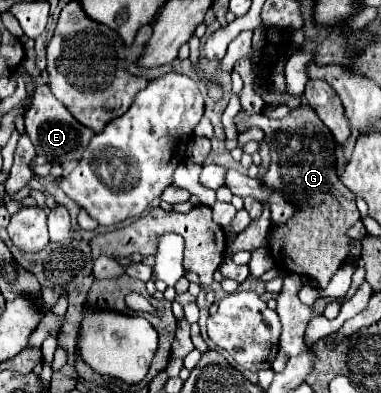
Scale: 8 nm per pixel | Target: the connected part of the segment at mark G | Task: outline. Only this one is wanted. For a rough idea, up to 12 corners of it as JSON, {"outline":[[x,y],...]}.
{"outline":[[301,103],[257,113],[271,147],[265,183],[301,211],[275,225],[279,271],[327,287],[361,219],[335,143]]}

